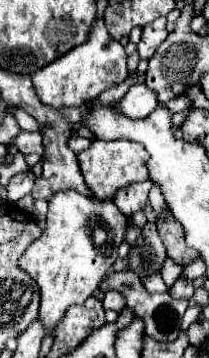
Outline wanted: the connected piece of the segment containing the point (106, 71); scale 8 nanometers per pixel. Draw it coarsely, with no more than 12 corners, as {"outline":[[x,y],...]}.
{"outline":[[97,19],[87,43],[33,73],[51,109],[81,107],[119,85],[123,45]]}

